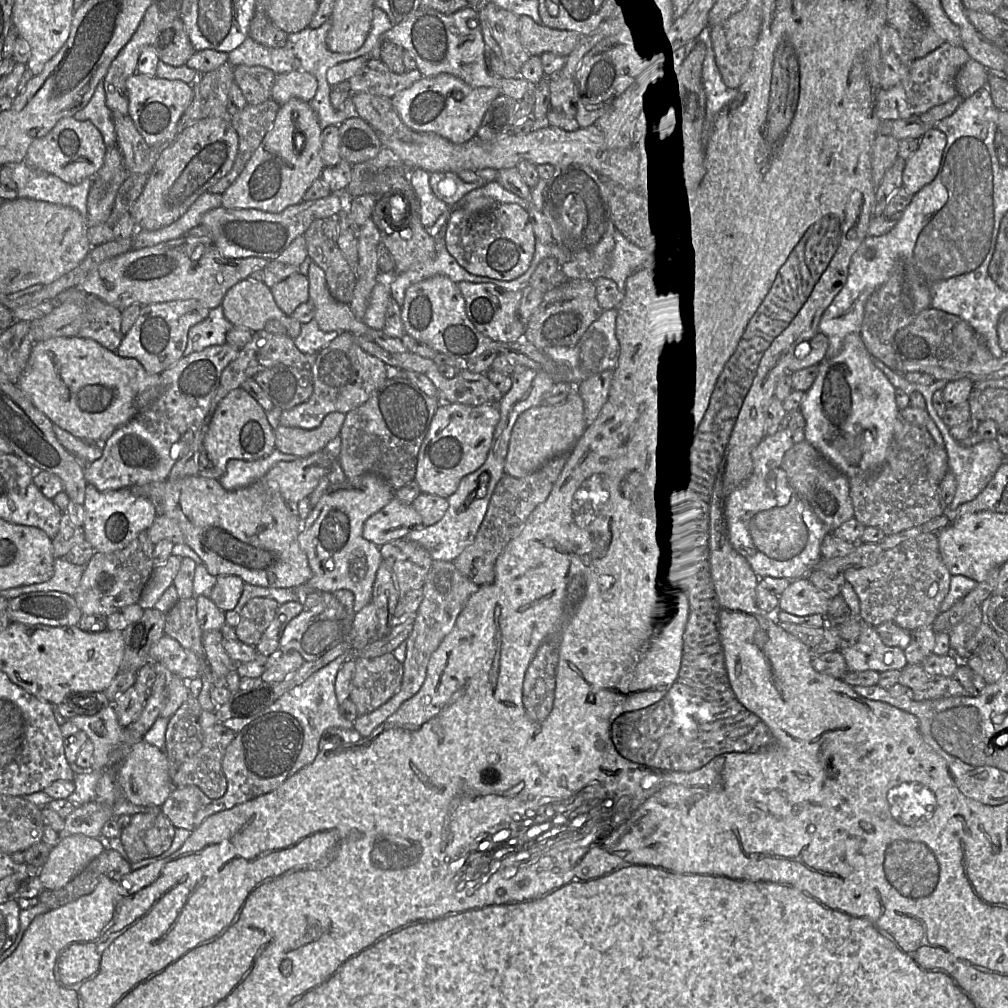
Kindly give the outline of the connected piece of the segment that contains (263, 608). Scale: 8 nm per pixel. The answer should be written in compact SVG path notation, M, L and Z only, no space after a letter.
M255 597L249 600L243 607L235 627L237 638L256 647L273 621L279 605L276 600L269 597Z

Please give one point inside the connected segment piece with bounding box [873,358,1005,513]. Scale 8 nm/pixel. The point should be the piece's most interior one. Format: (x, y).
(974, 466)

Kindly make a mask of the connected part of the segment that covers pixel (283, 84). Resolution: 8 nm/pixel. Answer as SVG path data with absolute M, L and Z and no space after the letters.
M290 72L275 77L271 99L279 105L293 98L311 102L318 88L316 77L307 72Z

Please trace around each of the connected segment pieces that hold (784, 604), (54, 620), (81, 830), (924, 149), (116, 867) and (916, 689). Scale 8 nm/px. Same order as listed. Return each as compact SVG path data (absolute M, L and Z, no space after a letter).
M806 577L792 580L779 596L778 610L796 616L820 614L824 617L829 598L819 591Z
M58 591L23 594L9 600L11 623L77 626L83 617L74 596Z
M95 801L88 802L76 809L64 820L64 828L58 833L59 838L82 834L97 838L103 825L113 818L113 807Z
M932 127L919 140L918 148L905 162L902 187L916 194L936 177L946 145L946 135Z
M105 849L78 875L60 889L44 889L38 896L39 903L53 910L94 891L103 878L119 880L131 871L131 863L119 852Z
M907 664L901 670L898 683L913 691L915 701L969 696L969 693L955 677L929 674L921 664Z

